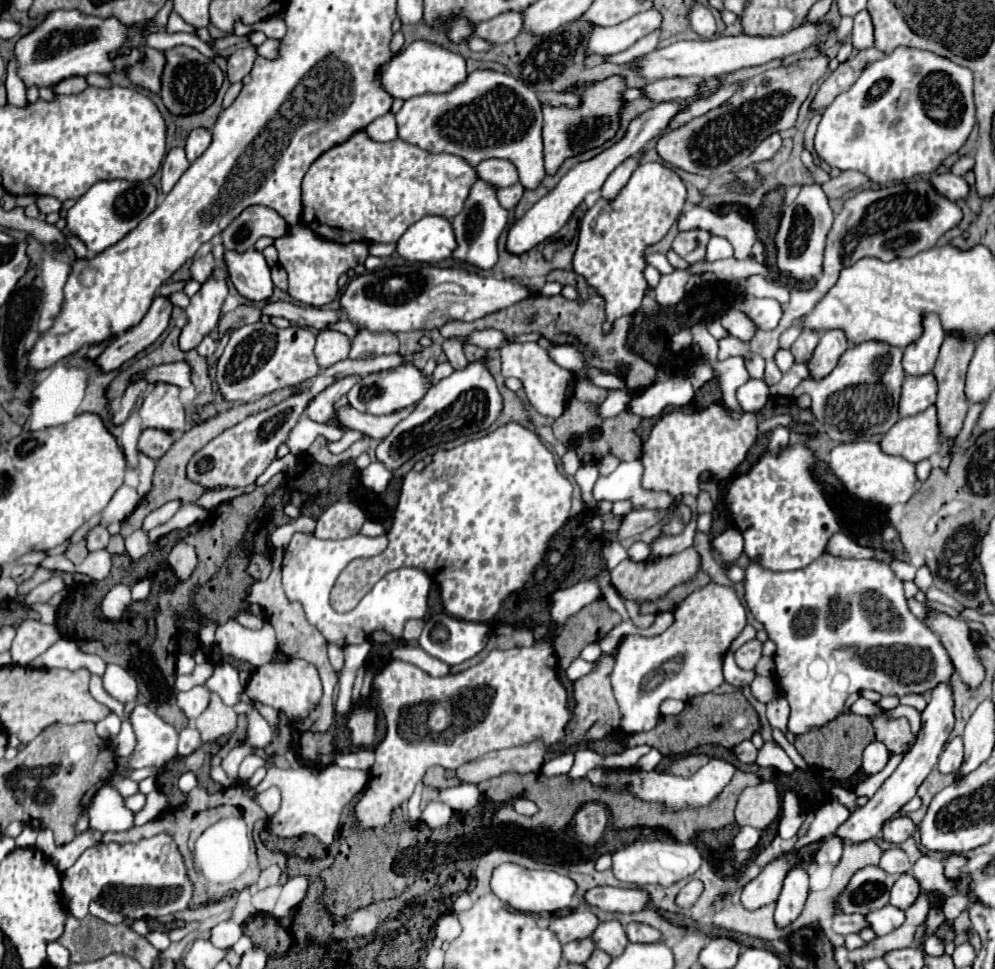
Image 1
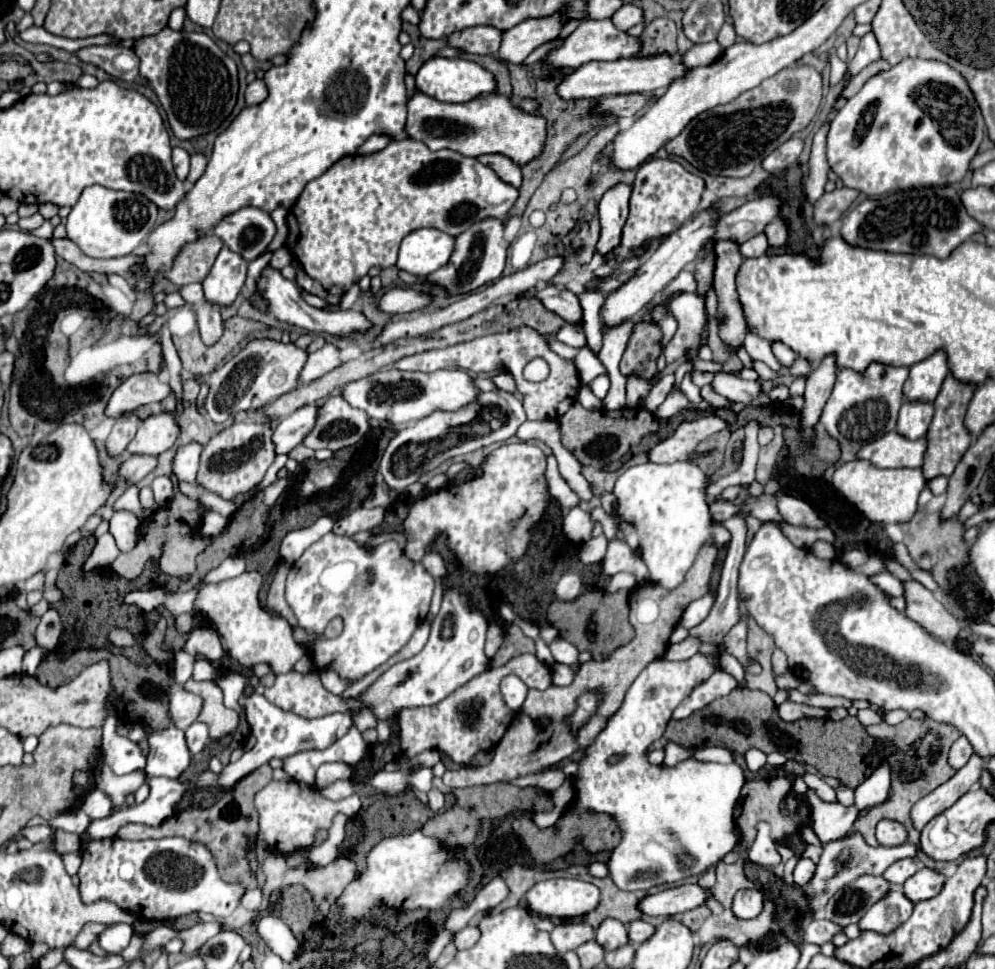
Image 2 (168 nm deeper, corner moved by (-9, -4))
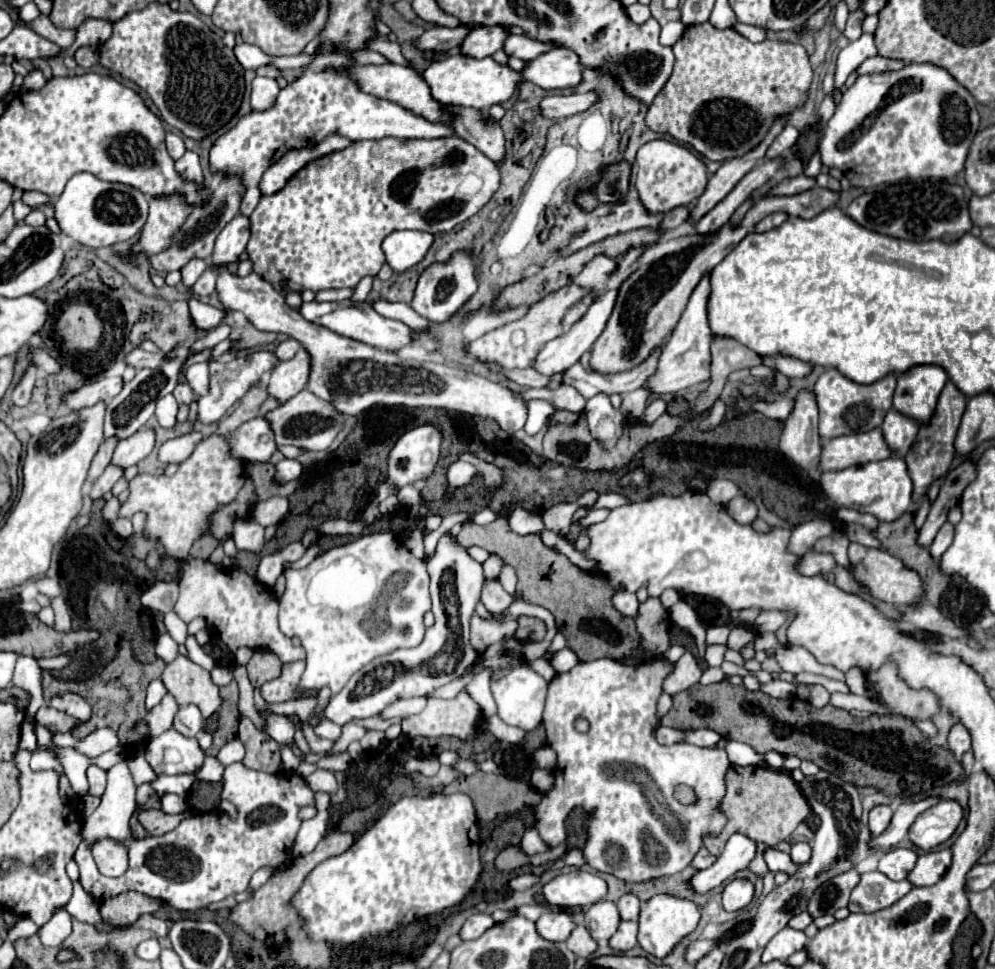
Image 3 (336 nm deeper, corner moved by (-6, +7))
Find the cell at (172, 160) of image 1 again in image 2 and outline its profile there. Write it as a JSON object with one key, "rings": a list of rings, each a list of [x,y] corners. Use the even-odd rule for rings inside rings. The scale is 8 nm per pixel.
{"rings":[[[181,147],[173,149],[173,165],[175,165],[175,175],[185,181],[189,175],[189,153]]]}

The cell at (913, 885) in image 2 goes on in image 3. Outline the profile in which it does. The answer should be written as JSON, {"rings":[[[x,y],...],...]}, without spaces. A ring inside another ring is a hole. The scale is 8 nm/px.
{"rings":[[[950,848],[932,850],[928,854],[922,854],[918,858],[914,870],[910,872],[908,880],[914,886],[932,886],[932,884],[936,884],[944,876],[944,872],[948,870],[948,866],[952,862],[950,858],[952,858]]]}

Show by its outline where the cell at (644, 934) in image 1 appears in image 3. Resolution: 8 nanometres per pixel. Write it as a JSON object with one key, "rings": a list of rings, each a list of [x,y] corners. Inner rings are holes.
{"rings":[[[624,894],[618,900],[618,912],[620,912],[622,920],[638,920],[640,908],[642,908],[642,902],[634,894]]]}

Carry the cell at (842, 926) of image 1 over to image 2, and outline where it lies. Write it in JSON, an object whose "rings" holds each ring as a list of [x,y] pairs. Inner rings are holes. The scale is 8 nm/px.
{"rings":[[[815,919],[809,923],[809,927],[803,931],[803,941],[807,943],[817,943],[823,945],[831,941],[837,933],[843,933],[845,927],[839,927],[837,923],[831,923],[827,919]]]}

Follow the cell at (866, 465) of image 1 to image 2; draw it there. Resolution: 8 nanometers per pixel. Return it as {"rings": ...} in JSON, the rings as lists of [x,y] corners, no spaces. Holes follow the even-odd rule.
{"rings":[[[853,459],[837,467],[831,483],[867,519],[877,523],[897,523],[909,521],[915,515],[919,493],[925,487],[925,477],[921,469],[879,469],[873,463],[867,463],[867,459]]]}

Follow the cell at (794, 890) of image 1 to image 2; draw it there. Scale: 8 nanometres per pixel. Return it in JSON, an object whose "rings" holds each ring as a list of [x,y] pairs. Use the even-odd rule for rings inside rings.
{"rings":[[[799,859],[795,871],[793,871],[793,879],[795,879],[795,885],[803,887],[811,881],[811,875],[815,873],[815,863],[811,859]]]}

